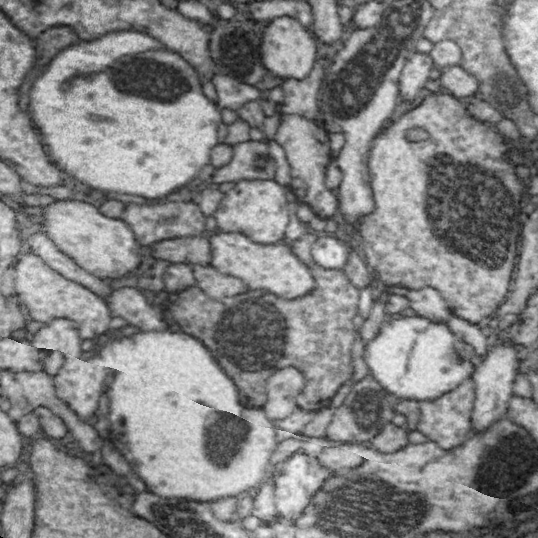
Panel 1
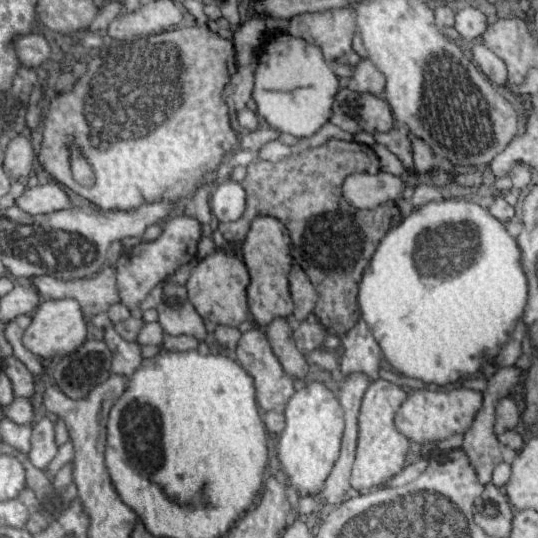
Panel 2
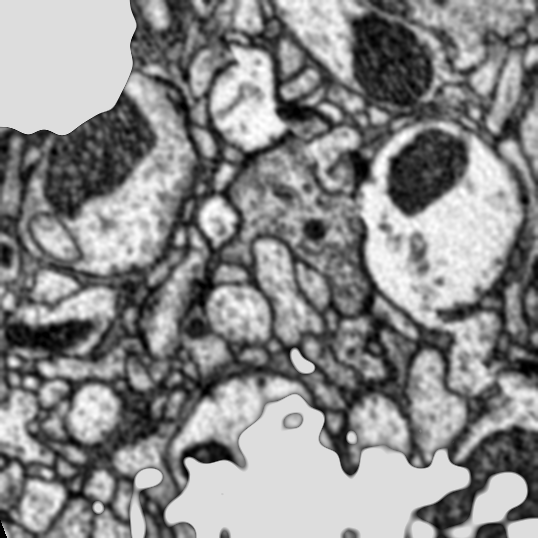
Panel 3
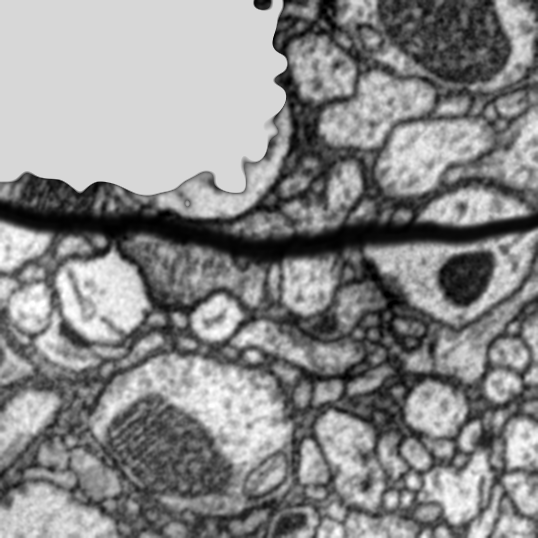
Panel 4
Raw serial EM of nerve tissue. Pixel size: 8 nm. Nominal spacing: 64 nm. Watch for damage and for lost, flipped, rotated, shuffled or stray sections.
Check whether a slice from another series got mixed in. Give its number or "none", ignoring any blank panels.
none

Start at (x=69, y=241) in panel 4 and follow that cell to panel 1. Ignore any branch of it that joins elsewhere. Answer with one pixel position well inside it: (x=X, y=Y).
(x=391, y=438)

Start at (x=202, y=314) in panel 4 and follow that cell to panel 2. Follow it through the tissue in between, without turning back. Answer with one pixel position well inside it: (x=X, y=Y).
(x=228, y=204)

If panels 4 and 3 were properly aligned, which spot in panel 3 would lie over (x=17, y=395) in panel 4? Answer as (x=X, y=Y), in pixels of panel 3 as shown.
(x=179, y=6)

